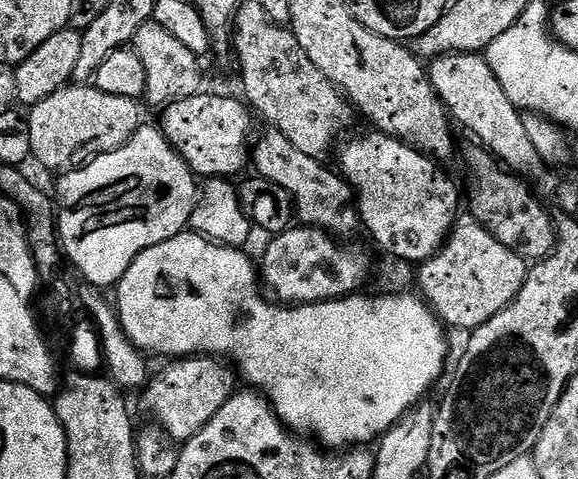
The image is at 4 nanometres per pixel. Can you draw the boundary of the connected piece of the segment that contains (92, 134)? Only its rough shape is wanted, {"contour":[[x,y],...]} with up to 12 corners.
{"contour":[[70,85],[28,112],[32,158],[84,167],[143,126],[136,99]]}

